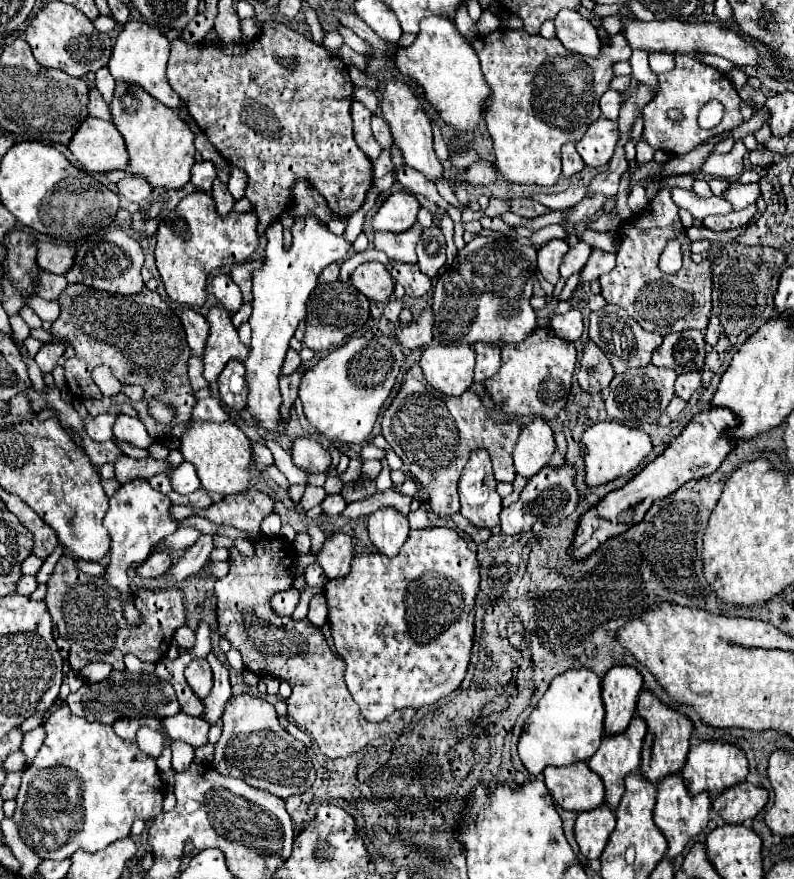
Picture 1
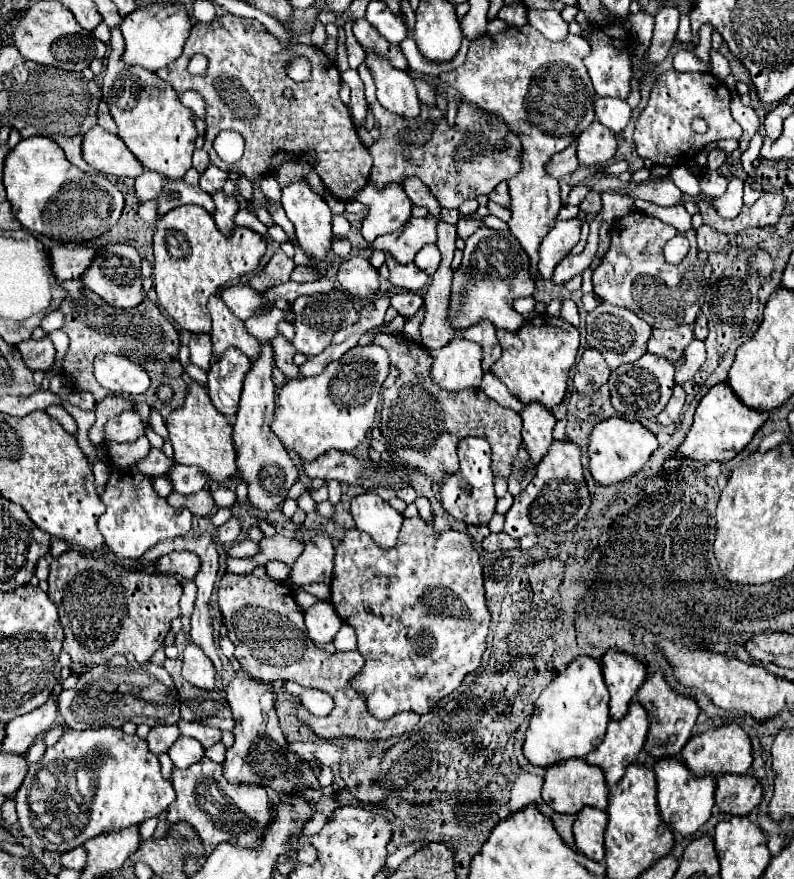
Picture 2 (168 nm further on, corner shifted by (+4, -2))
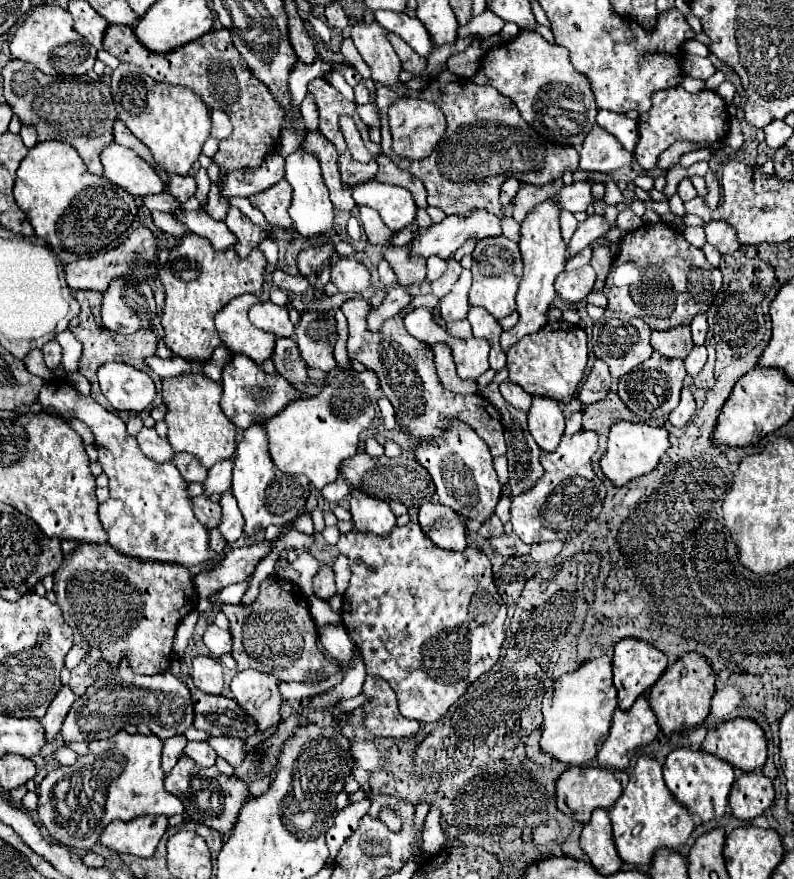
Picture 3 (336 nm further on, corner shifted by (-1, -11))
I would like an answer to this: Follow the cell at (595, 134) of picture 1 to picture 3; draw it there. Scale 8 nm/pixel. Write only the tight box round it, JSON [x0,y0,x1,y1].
[580,126,632,172]

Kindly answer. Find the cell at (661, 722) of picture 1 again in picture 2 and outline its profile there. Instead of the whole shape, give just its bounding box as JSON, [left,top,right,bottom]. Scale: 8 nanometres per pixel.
[637,673,699,759]

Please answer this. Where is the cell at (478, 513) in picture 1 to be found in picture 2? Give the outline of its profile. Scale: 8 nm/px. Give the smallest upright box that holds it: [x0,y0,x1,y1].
[441,437,497,525]

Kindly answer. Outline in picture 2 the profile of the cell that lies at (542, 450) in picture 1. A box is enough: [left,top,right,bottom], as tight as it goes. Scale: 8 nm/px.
[523,403,555,465]

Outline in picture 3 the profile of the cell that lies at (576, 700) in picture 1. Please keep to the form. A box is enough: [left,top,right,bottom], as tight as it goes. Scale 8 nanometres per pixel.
[542,656,618,766]

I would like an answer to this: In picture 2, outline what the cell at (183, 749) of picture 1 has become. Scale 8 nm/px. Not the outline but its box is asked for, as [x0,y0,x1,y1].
[167,737,205,769]

